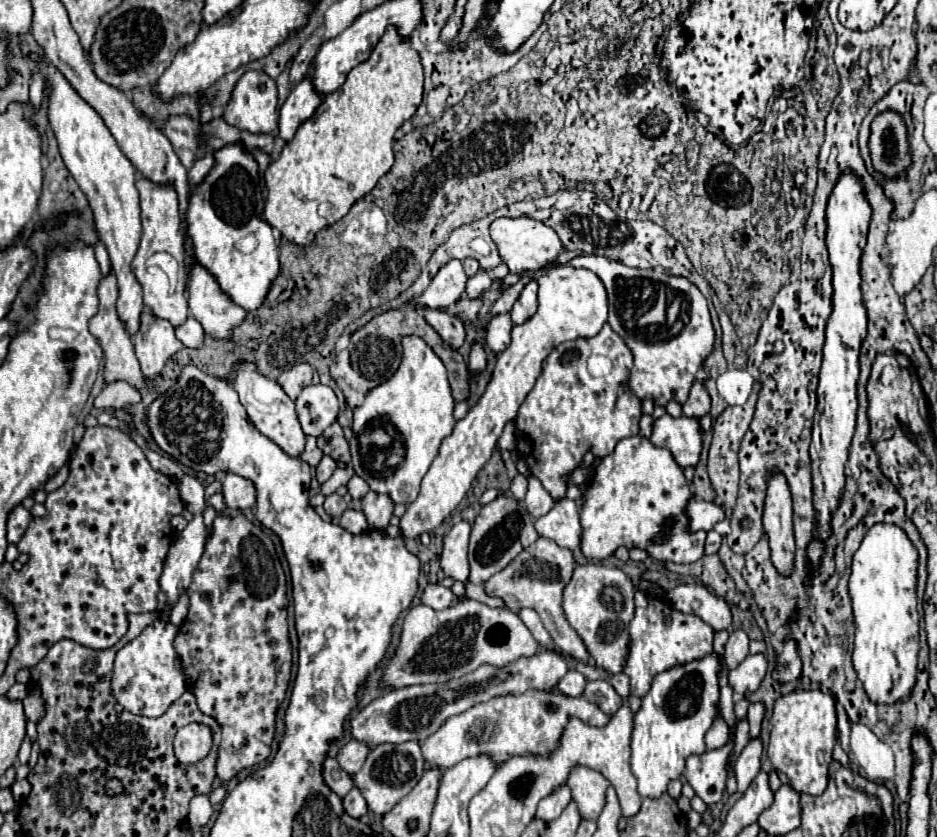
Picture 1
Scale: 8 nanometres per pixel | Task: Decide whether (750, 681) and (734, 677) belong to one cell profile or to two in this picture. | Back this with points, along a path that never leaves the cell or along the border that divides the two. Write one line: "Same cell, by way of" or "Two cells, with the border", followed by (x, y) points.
Same cell, by way of (743, 678)

